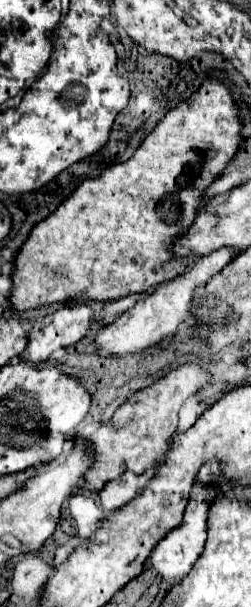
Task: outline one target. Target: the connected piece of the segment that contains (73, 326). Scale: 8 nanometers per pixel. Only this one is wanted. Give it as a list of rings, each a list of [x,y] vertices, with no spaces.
[[[85,304],[63,306],[53,314],[47,314],[41,322],[29,328],[29,342],[19,356],[23,362],[45,362],[53,350],[79,342],[93,324],[93,310]]]

